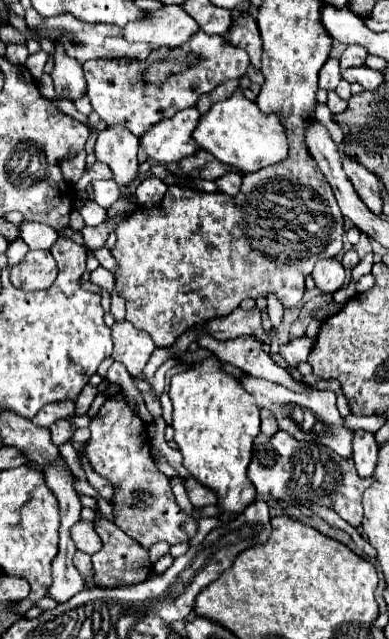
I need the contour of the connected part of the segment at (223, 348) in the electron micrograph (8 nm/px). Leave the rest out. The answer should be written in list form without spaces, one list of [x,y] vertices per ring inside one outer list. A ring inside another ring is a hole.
[[[200,331],[196,341],[198,341],[200,347],[210,349],[220,361],[230,363],[230,365],[242,369],[244,373],[248,373],[252,377],[262,377],[262,379],[280,383],[280,385],[284,385],[288,389],[296,389],[296,391],[310,391],[310,387],[306,387],[304,383],[292,379],[282,367],[274,365],[270,355],[264,353],[262,343],[252,339],[252,337],[216,341],[208,331],[206,333]]]

